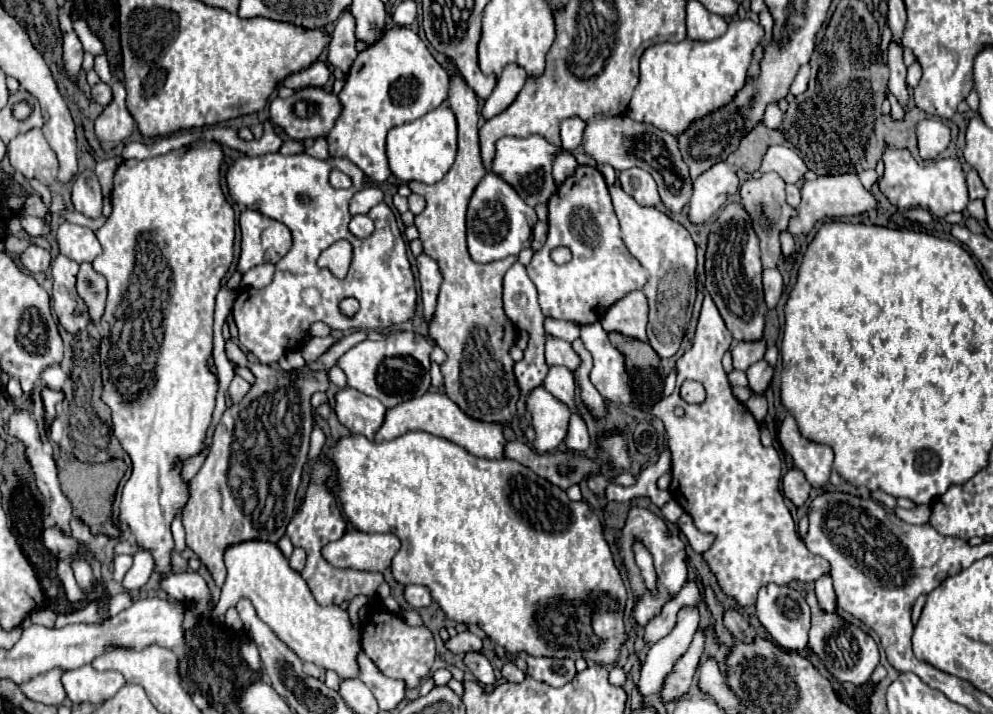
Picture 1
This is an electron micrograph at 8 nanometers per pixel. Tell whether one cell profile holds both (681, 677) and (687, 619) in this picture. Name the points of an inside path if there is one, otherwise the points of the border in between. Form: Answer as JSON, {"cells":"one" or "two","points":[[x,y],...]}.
{"cells":"two","points":[[661,692],[661,688],[665,685],[665,680],[673,671],[673,666],[690,648],[696,631],[700,629]]}

